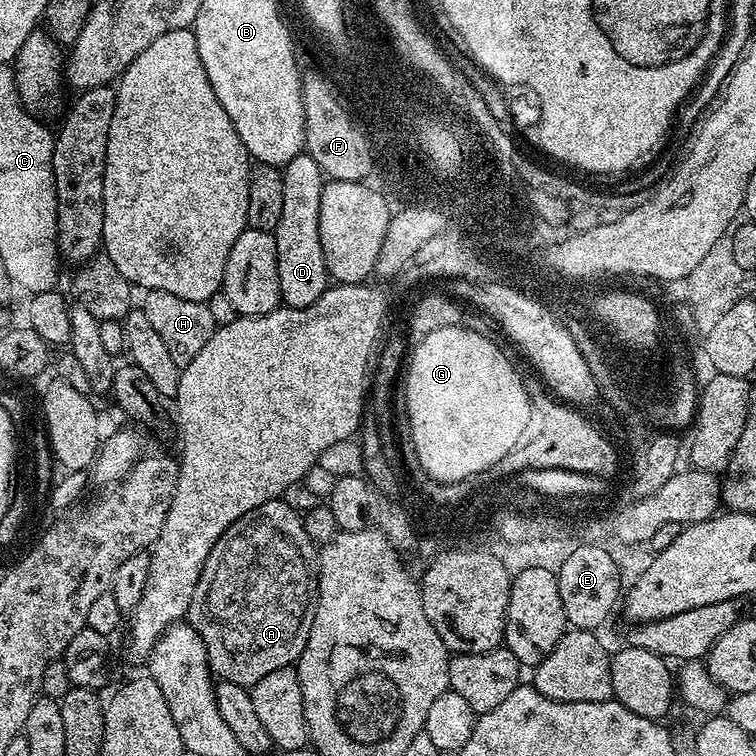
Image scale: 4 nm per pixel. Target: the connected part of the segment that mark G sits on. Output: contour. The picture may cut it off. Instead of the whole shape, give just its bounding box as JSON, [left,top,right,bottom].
[402,328,526,483]

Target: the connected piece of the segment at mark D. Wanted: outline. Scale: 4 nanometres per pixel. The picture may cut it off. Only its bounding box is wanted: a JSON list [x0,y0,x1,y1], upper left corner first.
[274,154,330,308]

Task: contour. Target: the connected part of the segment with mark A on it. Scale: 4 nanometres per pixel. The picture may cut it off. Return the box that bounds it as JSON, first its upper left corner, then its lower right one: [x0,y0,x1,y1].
[186,499,320,686]

